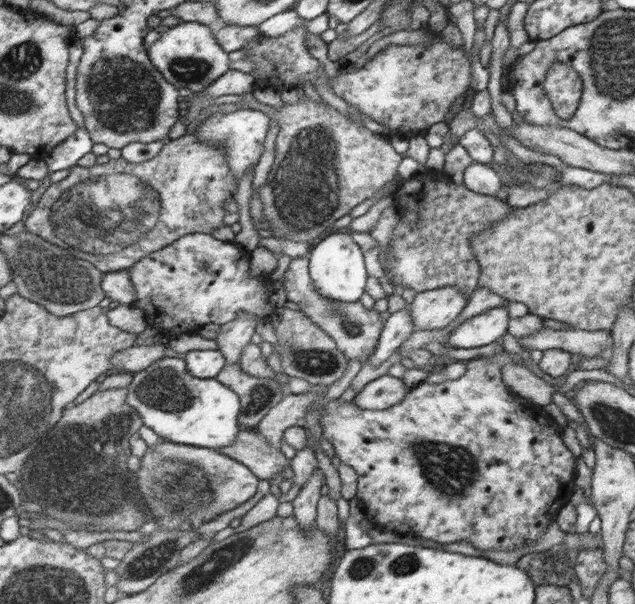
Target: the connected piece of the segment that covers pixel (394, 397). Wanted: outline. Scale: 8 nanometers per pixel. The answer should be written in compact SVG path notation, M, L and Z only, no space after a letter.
M384 374L367 382L350 402L361 410L384 410L403 401L409 389L401 378Z

